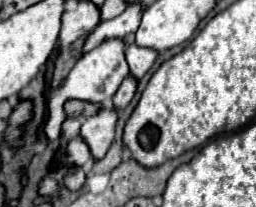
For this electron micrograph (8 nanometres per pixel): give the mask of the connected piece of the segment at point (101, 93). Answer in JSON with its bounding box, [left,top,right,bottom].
[43,38,129,140]

